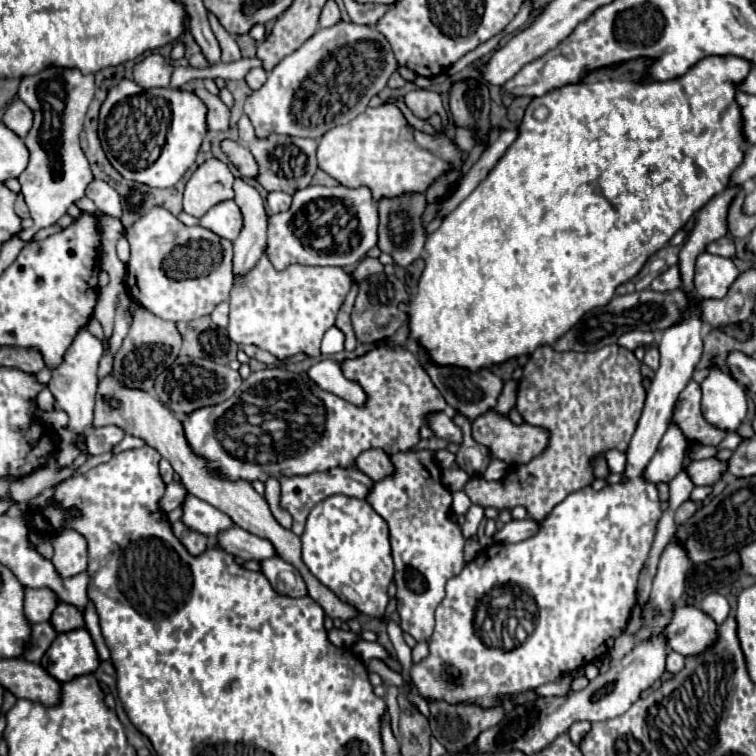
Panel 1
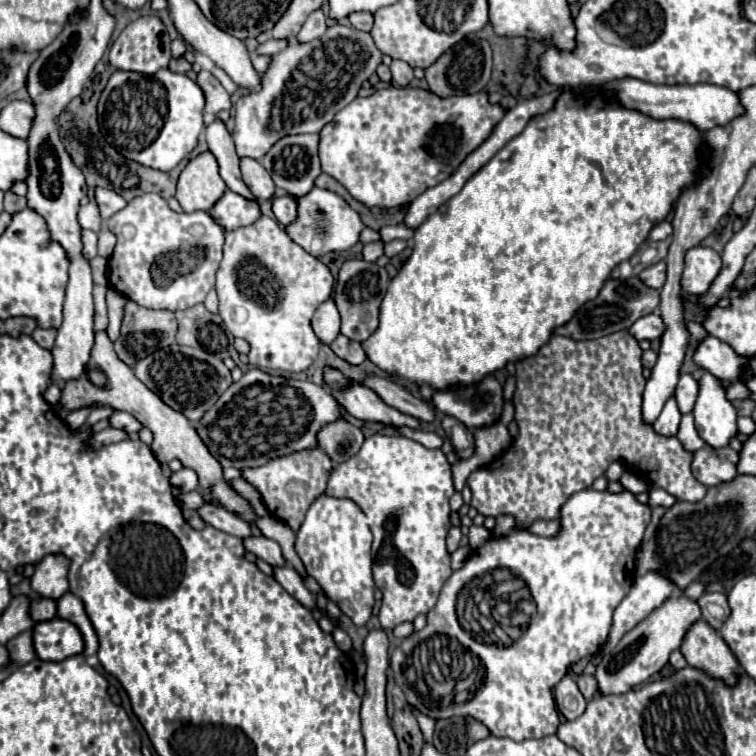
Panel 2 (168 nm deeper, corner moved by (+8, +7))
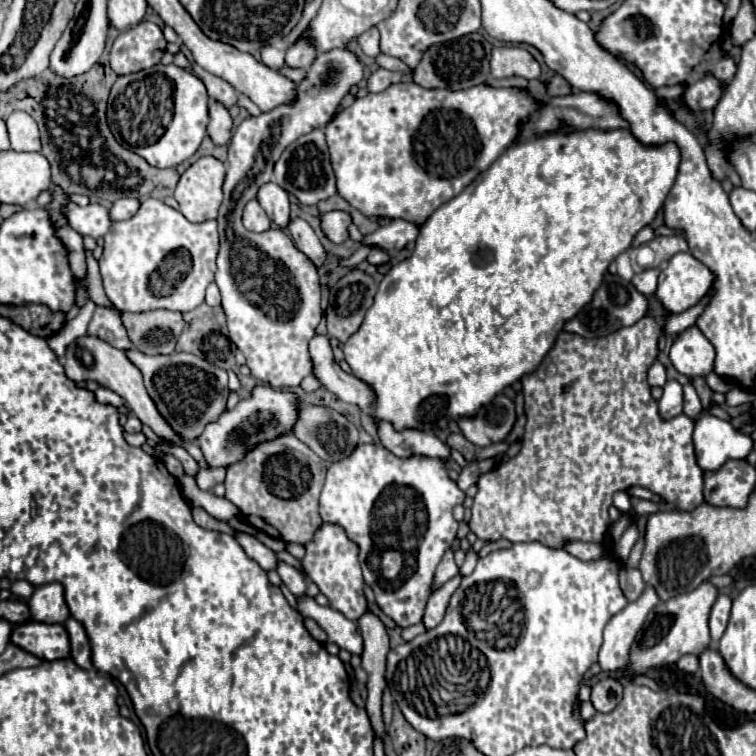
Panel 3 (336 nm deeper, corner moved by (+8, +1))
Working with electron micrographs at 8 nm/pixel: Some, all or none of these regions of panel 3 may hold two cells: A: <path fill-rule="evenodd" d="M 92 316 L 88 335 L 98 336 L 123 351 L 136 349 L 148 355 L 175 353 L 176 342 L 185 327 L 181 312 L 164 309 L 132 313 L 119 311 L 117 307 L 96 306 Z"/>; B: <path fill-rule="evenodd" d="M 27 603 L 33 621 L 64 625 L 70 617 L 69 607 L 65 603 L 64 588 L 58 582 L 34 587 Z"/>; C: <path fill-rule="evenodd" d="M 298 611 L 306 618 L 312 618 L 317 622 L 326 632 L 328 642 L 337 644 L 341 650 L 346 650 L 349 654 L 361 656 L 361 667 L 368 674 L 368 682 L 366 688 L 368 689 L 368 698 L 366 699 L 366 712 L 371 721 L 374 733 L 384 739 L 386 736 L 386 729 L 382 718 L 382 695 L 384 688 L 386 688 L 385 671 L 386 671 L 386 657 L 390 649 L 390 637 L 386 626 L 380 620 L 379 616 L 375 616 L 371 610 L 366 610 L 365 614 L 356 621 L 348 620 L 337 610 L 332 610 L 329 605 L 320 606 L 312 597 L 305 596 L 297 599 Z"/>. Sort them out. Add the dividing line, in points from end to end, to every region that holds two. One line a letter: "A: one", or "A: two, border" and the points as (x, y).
A: two, border (121, 311), (121, 321), (127, 330), (128, 338), (134, 348)
B: one
C: two, border (356, 621), (357, 630), (363, 640), (361, 655)

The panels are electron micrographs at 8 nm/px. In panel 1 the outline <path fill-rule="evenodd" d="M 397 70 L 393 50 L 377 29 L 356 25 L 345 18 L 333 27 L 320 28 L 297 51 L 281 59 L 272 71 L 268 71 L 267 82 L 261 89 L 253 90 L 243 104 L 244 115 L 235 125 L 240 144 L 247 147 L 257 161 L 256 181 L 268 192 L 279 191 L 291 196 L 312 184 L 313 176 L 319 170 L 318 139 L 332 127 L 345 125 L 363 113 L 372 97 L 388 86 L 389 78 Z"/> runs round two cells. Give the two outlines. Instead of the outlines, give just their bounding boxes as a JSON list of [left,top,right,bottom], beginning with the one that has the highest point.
[[243,18,397,140],[235,115,319,195]]

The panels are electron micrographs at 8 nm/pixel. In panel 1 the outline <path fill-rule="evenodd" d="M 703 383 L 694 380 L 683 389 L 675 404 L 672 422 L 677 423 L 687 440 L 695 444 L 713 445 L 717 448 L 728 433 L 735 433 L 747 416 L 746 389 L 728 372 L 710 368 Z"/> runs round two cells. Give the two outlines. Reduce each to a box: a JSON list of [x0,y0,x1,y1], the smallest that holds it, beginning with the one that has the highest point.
[[701,368,748,434],[672,380,727,448]]

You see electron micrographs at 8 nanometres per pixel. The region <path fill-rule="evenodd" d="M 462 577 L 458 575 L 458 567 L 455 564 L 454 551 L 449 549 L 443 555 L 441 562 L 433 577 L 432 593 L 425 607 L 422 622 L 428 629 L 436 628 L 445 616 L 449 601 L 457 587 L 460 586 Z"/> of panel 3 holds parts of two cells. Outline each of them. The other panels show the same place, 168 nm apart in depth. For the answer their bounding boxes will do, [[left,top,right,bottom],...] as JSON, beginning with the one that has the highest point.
[[431,549,458,591],[422,575,461,629]]

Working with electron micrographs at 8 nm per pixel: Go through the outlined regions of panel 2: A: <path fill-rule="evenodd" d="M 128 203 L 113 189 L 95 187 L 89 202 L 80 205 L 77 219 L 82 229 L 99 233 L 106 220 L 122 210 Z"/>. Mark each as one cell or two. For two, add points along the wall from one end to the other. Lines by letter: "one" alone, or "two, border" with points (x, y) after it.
A: two, border (91, 197), (95, 200), (99, 215), (104, 222)

